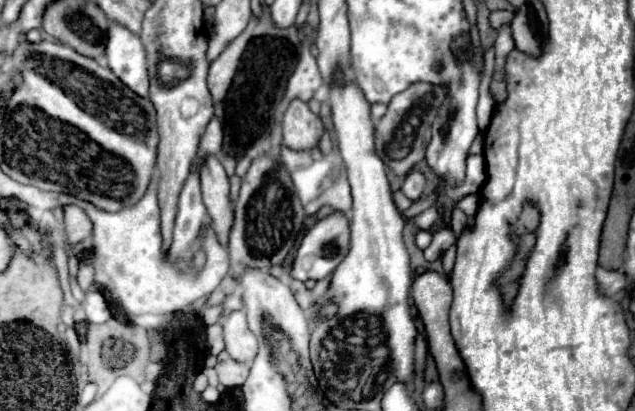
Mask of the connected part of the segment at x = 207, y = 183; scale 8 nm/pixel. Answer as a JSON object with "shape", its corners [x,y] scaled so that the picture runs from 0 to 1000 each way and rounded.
{"shape":[[[335,377],[335,387],[323,387],[323,406],[317,406],[317,465],[326,518],[335,538],[335,557],[342,567],[345,591],[357,591],[361,562],[367,552],[367,494],[361,479],[361,431]]]}

